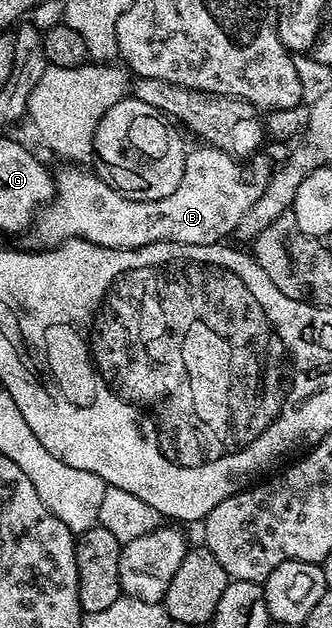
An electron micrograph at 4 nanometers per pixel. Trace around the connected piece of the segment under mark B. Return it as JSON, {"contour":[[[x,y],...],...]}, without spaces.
{"contour":[[[202,144],[199,150],[191,149],[186,155],[184,176],[180,176],[180,184],[172,196],[164,196],[164,200],[132,200],[123,196],[119,190],[99,178],[93,169],[83,168],[78,164],[62,164],[54,174],[54,197],[34,215],[33,223],[25,231],[25,245],[31,250],[51,250],[73,238],[88,240],[92,244],[100,244],[113,250],[135,250],[157,242],[175,242],[176,244],[192,244],[193,246],[216,246],[229,239],[235,227],[256,204],[260,193],[259,187],[253,186],[242,175],[239,159],[225,154],[214,146]]]}

